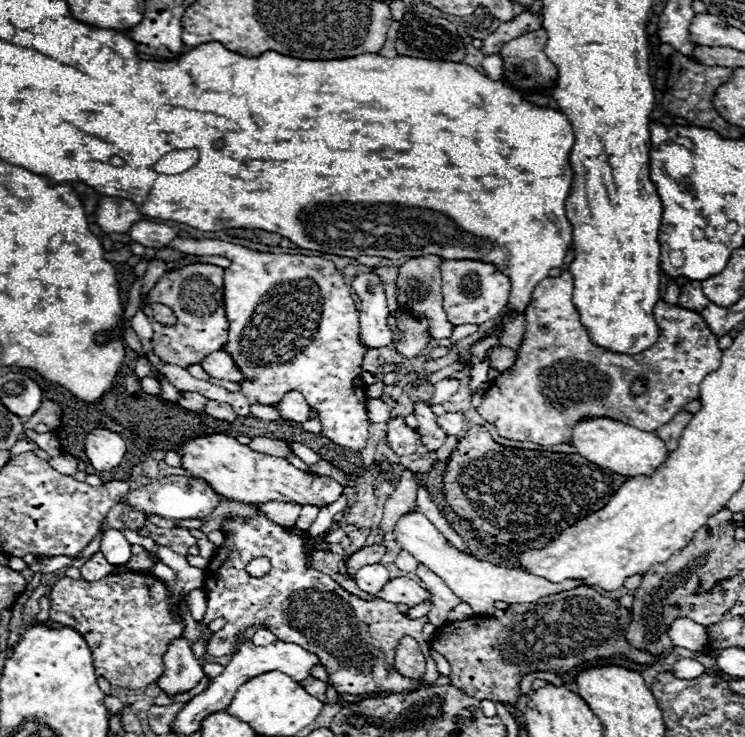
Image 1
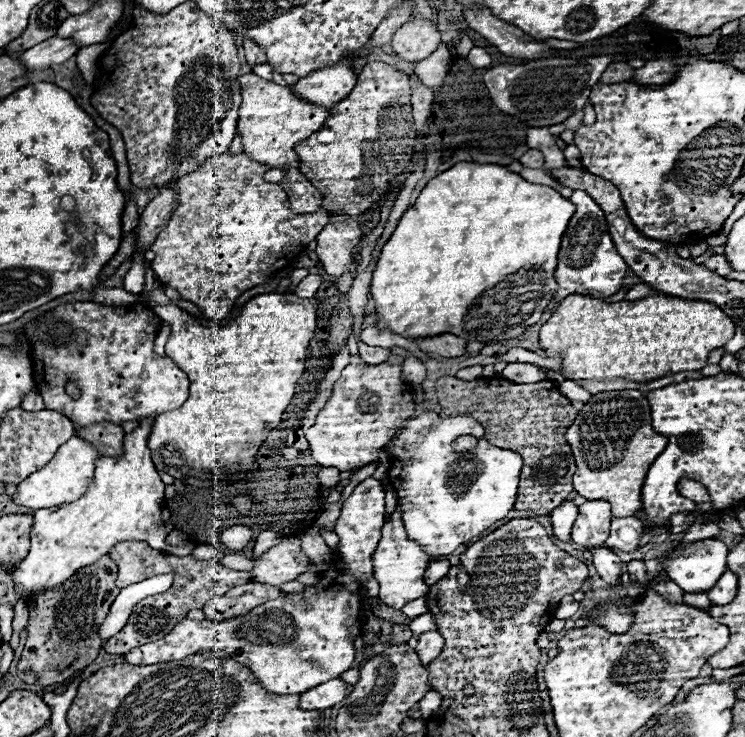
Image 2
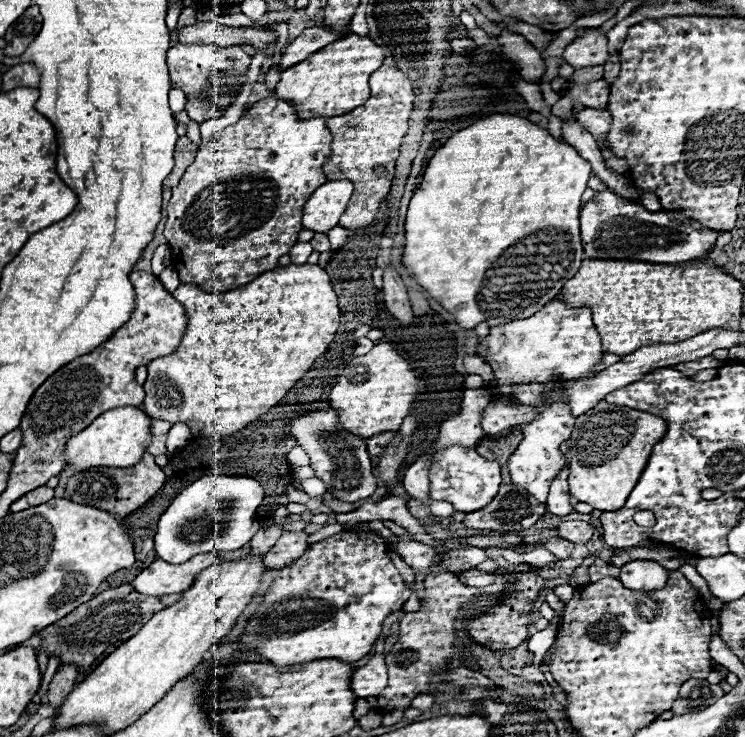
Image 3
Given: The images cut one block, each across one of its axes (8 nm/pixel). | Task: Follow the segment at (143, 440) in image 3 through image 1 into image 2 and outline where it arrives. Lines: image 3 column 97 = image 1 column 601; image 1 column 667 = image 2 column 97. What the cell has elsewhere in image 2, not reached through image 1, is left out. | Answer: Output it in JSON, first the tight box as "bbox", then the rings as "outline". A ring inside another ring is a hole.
{"bbox":[12,436,100,508],"outline":[[[72,436],[66,444],[60,446],[60,450],[54,454],[54,458],[40,468],[38,472],[30,474],[24,482],[18,484],[18,492],[12,496],[12,500],[26,508],[48,508],[48,506],[60,506],[66,502],[78,500],[90,486],[94,476],[94,462],[98,460],[100,452],[94,444]]]}

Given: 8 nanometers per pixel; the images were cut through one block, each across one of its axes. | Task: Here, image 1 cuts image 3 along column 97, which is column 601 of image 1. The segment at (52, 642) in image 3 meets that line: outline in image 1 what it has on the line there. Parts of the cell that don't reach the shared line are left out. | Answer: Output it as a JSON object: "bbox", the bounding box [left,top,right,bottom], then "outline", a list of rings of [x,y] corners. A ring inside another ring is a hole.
{"bbox":[432,586,654,706],"outline":[[[578,586],[572,590],[564,590],[564,594],[550,594],[548,598],[540,598],[540,602],[532,602],[532,606],[512,604],[506,608],[502,618],[474,616],[464,622],[448,622],[448,626],[440,626],[436,630],[432,648],[448,660],[452,668],[450,672],[452,684],[464,690],[468,696],[476,700],[490,700],[490,702],[518,706],[520,680],[524,678],[524,674],[530,672],[566,674],[572,668],[580,668],[596,660],[606,660],[612,658],[614,654],[624,654],[638,664],[652,664],[654,658],[648,652],[634,650],[624,640],[622,620],[630,620],[630,610],[622,608],[616,600],[598,594],[594,588]]]}

